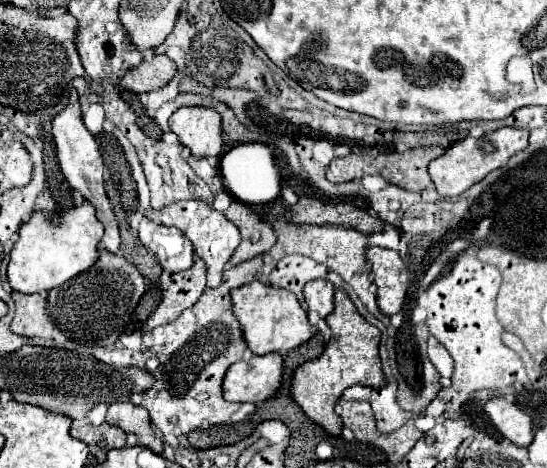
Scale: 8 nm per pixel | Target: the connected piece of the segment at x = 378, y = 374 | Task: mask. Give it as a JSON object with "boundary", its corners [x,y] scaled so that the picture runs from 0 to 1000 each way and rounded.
{"boundary":[[[631,620],[612,624],[612,662],[594,684],[609,718],[580,769],[558,774],[550,786],[539,791],[532,838],[536,838],[536,855],[554,872],[554,880],[572,902],[590,910],[601,927],[623,932],[627,902],[616,897],[612,863],[623,850],[627,833],[649,821],[678,825],[678,829],[697,829],[707,821],[707,808],[697,791],[697,765],[693,765],[697,709],[653,667],[649,650],[642,645]]]}

